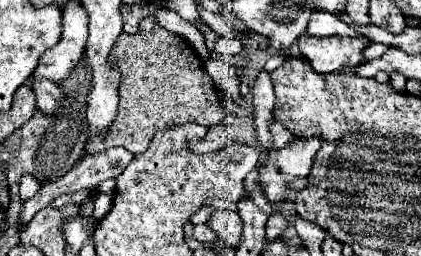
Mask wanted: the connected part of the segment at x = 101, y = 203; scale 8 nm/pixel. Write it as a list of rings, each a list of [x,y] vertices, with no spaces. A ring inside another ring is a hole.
[[[103,193],[103,195],[99,195],[99,197],[95,199],[95,211],[93,211],[93,215],[95,215],[97,221],[103,219],[103,217],[109,213],[109,209],[111,209],[111,199],[113,199],[111,193]]]

